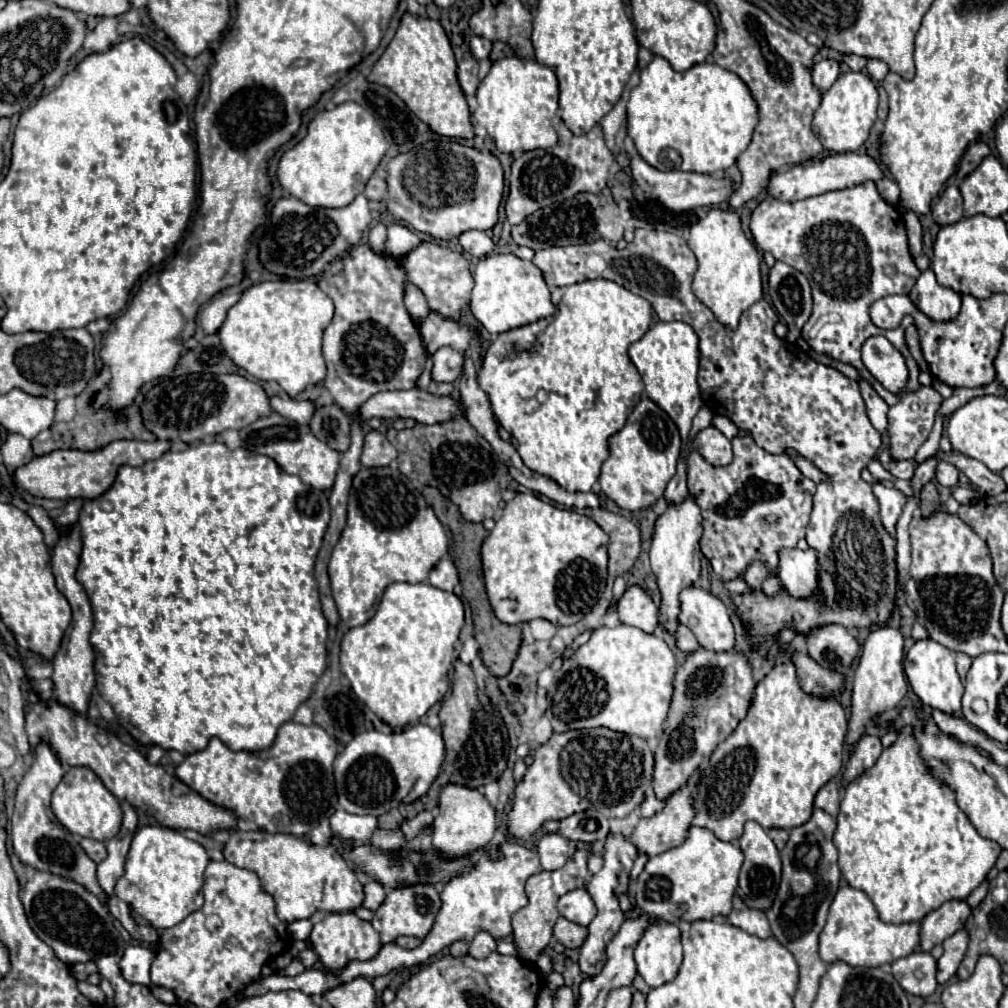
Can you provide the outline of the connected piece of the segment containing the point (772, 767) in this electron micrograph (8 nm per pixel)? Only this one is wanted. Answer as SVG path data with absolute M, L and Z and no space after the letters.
M792 661L774 665L774 669L756 685L748 715L712 753L696 787L694 807L698 815L692 825L714 831L722 841L736 841L742 835L744 823L750 819L760 823L764 829L792 829L806 823L812 815L818 789L834 779L842 767L846 725L846 711L834 695L816 697L802 691L796 665Z

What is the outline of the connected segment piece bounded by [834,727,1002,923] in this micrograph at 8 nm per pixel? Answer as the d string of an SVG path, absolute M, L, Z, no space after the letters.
M902 727L896 743L886 747L878 761L860 777L846 785L834 845L840 853L840 869L850 887L868 893L884 923L922 921L930 911L950 899L966 899L994 867L1002 847L978 835L966 813L958 807L954 789L934 777L918 751L918 741L910 727Z

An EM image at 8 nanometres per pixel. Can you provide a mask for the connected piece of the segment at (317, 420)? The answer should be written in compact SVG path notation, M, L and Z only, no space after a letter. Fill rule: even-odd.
M338 405L318 407L310 421L310 429L314 437L322 439L340 453L350 447L350 421Z

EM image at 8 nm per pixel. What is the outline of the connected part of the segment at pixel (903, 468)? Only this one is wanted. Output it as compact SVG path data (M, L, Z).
M882 451L882 453L878 455L878 461L880 461L882 467L888 469L894 477L904 479L904 481L908 481L908 479L914 475L914 469L916 469L916 465L914 465L912 461L896 461L896 459L892 459L892 455L890 455L888 451Z

